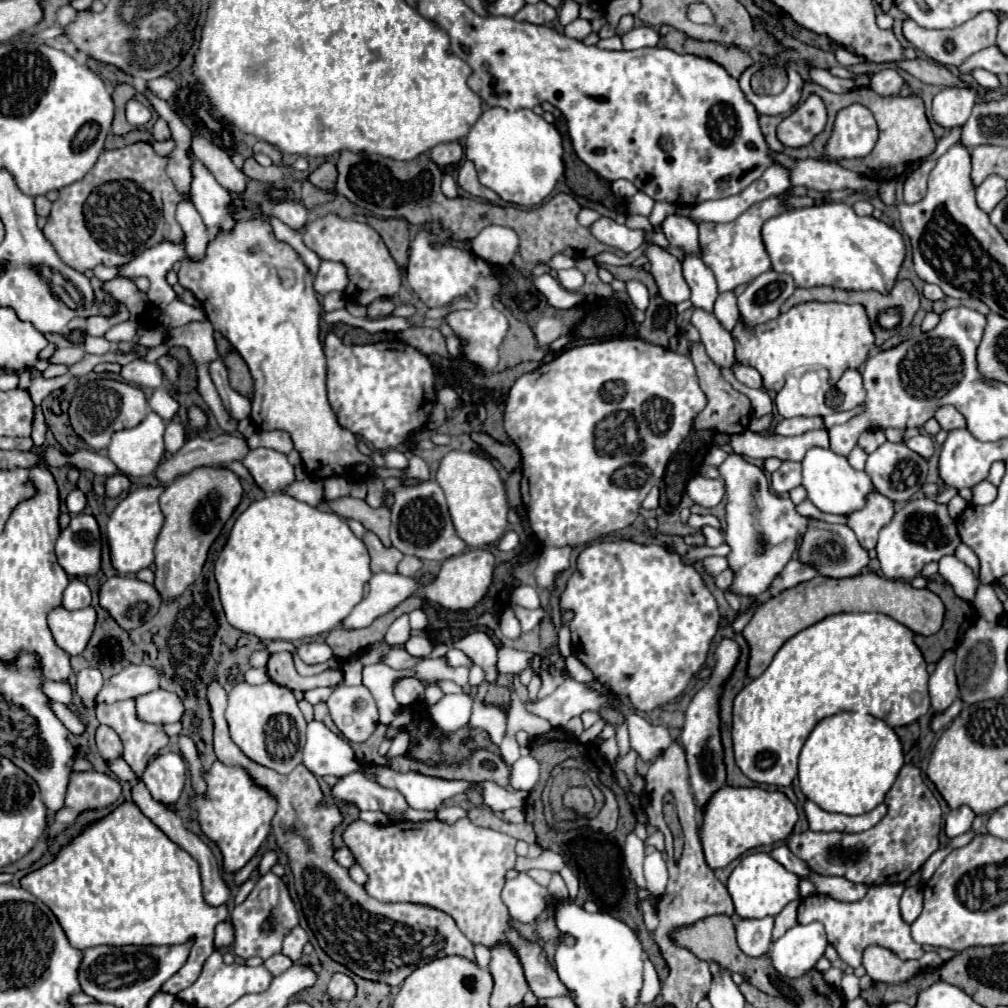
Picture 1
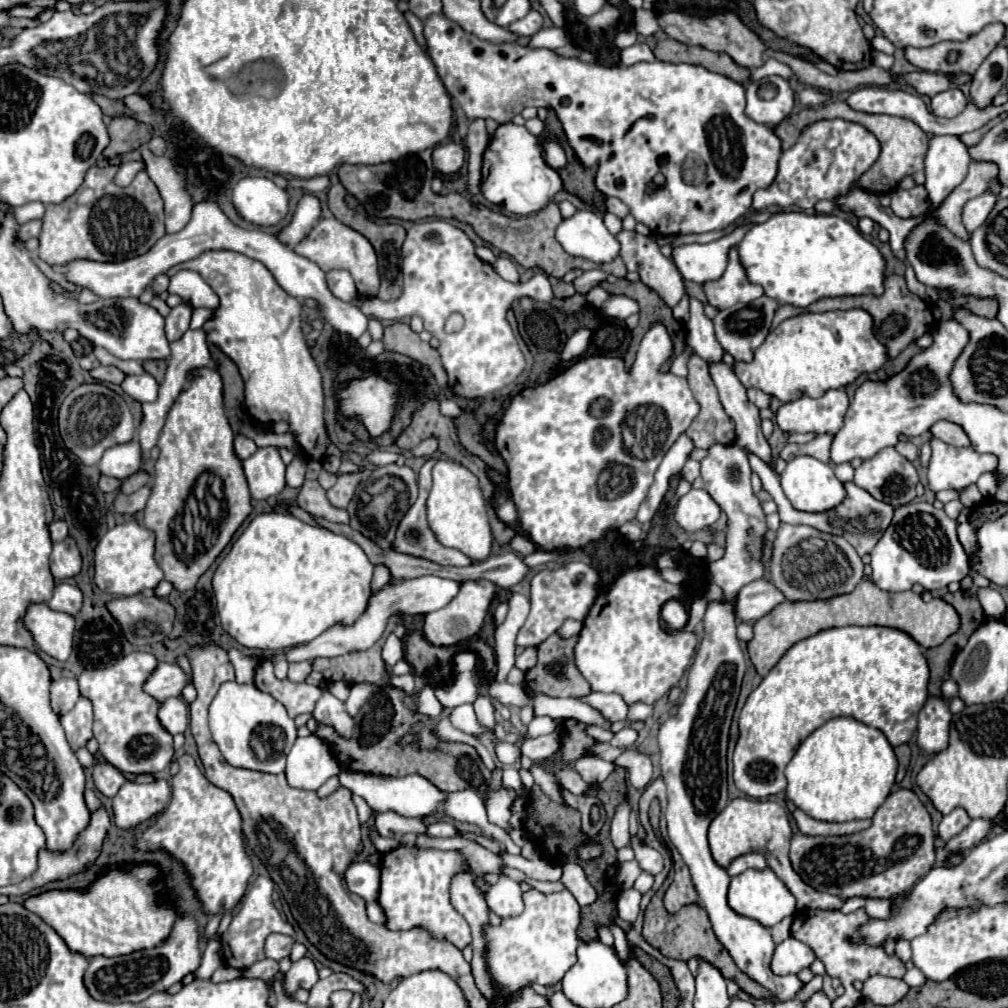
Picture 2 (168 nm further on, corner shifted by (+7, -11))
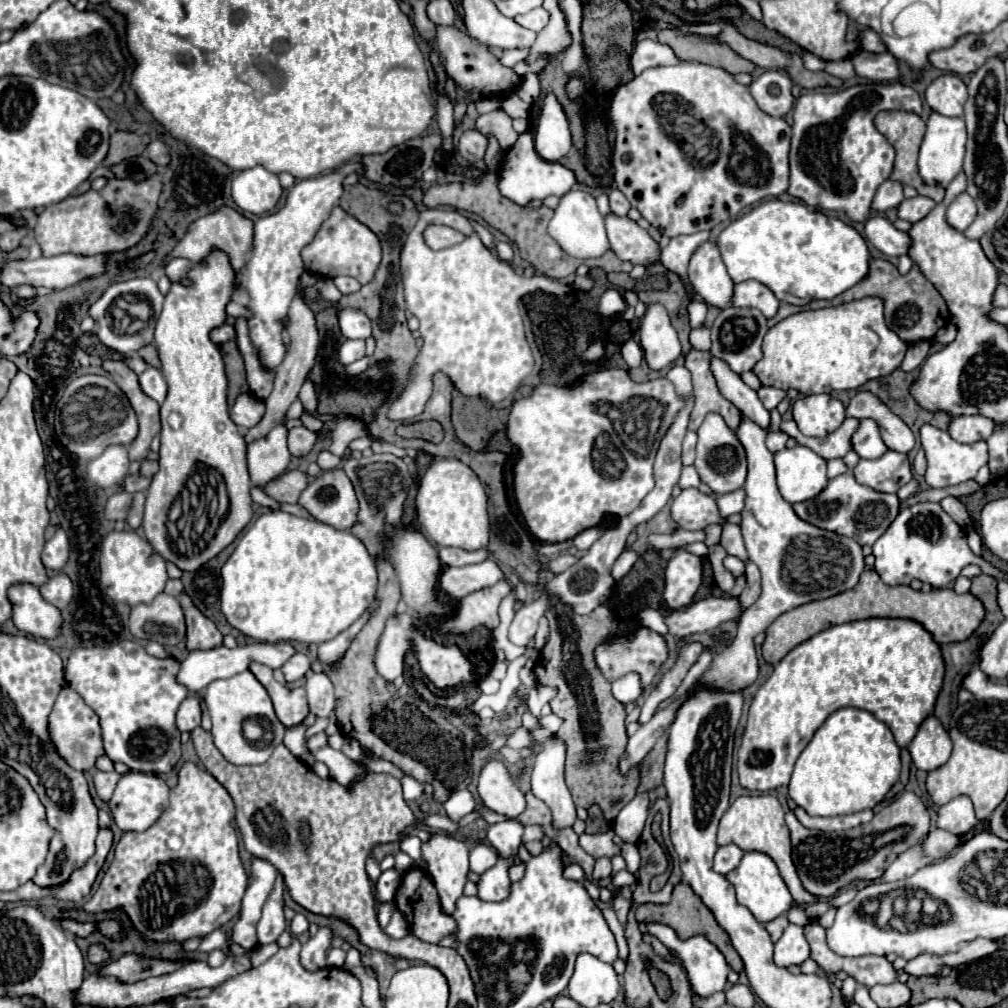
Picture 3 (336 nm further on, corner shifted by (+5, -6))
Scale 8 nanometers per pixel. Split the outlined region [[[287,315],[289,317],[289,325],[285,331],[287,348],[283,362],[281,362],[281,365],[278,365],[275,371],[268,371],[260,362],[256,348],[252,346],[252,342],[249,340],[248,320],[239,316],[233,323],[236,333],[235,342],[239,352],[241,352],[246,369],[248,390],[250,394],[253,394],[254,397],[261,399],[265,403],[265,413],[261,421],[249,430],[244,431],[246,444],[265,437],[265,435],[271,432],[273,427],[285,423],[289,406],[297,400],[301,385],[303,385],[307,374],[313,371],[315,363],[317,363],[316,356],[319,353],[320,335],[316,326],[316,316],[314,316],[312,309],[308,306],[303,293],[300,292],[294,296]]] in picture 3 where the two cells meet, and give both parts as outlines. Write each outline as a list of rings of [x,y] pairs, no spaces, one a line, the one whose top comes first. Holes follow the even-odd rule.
[[[300,292],[294,296],[287,315],[289,317],[289,325],[285,331],[285,339],[287,341],[285,357],[281,365],[278,365],[275,370],[276,374],[271,395],[265,399],[265,413],[261,421],[249,430],[244,431],[246,444],[265,437],[273,427],[285,423],[289,406],[297,400],[301,385],[305,382],[307,374],[313,371],[315,363],[317,363],[316,356],[319,353],[320,335],[316,326],[316,316],[308,306],[303,293]]]
[[[239,316],[233,324],[236,333],[235,342],[241,352],[246,369],[248,390],[254,397],[265,402],[265,399],[271,395],[276,372],[268,371],[260,362],[256,348],[249,340],[248,320]]]

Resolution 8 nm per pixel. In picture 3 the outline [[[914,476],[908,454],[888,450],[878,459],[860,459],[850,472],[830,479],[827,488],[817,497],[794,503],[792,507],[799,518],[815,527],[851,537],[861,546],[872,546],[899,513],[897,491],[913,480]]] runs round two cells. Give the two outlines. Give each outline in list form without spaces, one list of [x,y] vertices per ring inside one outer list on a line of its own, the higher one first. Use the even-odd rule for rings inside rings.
[[[893,450],[878,459],[860,459],[851,471],[861,485],[888,494],[897,494],[915,476],[908,454]]]
[[[850,471],[830,479],[827,488],[817,497],[794,503],[792,507],[799,518],[815,527],[851,537],[851,540],[857,541],[861,546],[872,546],[897,517],[900,500],[897,494],[880,493],[871,487],[861,485]]]

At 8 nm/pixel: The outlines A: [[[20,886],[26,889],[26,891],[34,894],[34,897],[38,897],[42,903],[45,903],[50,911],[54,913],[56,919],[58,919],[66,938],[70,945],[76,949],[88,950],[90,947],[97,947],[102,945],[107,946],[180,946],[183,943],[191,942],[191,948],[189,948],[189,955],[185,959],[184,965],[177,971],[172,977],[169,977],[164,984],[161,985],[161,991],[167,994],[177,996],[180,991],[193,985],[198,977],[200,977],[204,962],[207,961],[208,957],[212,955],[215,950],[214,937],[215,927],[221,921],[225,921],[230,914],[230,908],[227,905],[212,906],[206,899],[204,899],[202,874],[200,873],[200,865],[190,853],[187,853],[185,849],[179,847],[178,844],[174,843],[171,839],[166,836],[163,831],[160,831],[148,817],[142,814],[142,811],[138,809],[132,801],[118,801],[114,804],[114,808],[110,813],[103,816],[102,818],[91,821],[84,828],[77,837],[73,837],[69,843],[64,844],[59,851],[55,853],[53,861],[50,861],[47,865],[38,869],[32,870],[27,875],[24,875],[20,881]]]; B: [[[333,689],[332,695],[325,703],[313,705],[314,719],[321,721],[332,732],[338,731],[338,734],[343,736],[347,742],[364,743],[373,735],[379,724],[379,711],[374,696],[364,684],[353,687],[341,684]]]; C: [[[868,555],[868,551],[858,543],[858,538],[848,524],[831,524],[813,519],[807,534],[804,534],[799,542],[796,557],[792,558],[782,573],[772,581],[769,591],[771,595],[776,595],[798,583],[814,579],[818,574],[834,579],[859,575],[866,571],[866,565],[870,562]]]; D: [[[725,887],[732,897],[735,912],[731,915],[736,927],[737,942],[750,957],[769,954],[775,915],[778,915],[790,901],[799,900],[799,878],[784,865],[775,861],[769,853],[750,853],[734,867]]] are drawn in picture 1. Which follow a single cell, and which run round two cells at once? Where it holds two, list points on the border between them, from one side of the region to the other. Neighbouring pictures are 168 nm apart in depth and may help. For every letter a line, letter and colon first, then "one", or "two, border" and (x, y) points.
A: one
B: two, border (326, 703), (328, 714), (336, 730)
C: two, border (796, 557), (802, 562), (809, 562), (819, 573)
D: two, border (734, 914), (742, 918), (762, 918), (768, 915), (774, 917)

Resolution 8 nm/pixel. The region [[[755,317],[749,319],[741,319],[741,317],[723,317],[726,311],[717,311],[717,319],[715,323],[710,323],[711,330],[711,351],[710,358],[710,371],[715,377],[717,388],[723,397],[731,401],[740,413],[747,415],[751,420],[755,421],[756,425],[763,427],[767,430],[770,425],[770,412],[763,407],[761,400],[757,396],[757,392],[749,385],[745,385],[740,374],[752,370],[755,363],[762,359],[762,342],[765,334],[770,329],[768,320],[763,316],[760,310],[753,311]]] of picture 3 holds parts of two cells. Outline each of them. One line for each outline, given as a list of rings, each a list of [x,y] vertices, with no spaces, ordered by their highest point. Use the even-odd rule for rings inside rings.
[[[760,310],[753,311],[755,317],[749,321],[749,319],[741,319],[741,317],[723,317],[726,311],[717,311],[717,319],[715,323],[710,323],[711,330],[711,351],[710,354],[714,357],[719,357],[728,364],[728,368],[732,369],[732,372],[742,374],[746,371],[752,370],[755,363],[758,363],[762,359],[762,342],[765,334],[770,329],[768,326],[768,320],[763,316],[763,312]]]
[[[714,356],[710,358],[710,371],[715,377],[721,395],[740,409],[740,413],[747,415],[756,425],[767,430],[770,425],[770,412],[761,404],[757,392],[745,385],[740,374],[732,372],[728,364]]]

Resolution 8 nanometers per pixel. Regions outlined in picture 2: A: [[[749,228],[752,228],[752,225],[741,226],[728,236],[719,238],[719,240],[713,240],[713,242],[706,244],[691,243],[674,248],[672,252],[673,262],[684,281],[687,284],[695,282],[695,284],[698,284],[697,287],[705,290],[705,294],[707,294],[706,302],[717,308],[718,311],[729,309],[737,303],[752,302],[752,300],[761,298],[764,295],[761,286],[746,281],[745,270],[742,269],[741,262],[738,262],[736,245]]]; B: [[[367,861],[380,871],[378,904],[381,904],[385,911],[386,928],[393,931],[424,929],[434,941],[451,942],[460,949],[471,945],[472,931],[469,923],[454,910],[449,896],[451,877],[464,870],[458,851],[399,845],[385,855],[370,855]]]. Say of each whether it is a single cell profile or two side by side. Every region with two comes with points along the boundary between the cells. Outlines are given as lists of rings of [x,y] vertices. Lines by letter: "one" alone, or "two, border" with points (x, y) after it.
A: two, border (735, 247), (728, 253), (727, 265), (720, 277), (699, 286)
B: one

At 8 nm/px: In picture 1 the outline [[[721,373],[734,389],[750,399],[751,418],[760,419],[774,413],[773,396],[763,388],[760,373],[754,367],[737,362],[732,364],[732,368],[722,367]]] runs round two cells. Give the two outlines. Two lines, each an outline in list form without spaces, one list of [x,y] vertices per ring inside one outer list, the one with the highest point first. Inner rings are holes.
[[[737,362],[732,364],[732,372],[734,372],[734,377],[747,387],[751,388],[762,388],[762,378],[760,373],[754,369],[754,367],[749,367],[743,363]]]
[[[722,367],[722,376],[728,381],[734,389],[744,393],[749,399],[752,405],[751,418],[764,417],[766,414],[769,415],[774,413],[774,403],[773,396],[771,393],[762,388],[749,388],[743,383],[740,383],[736,377],[734,377],[734,372],[731,368]]]

